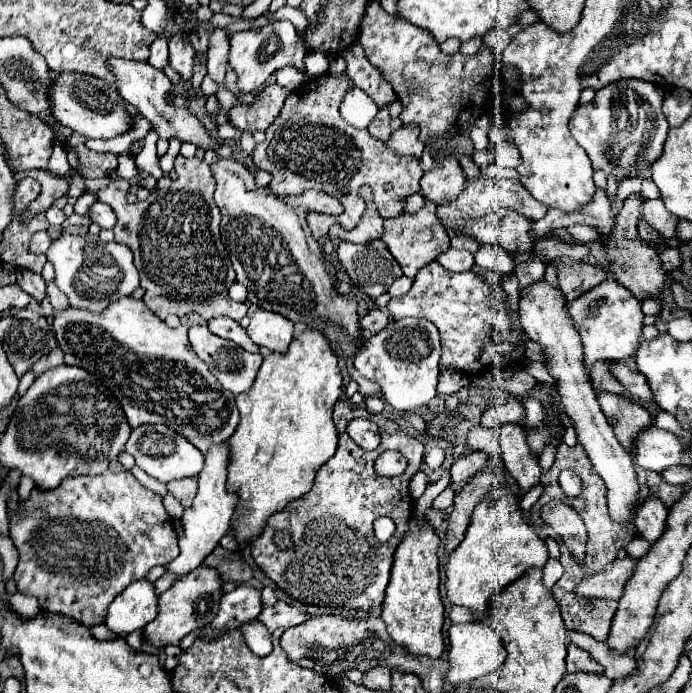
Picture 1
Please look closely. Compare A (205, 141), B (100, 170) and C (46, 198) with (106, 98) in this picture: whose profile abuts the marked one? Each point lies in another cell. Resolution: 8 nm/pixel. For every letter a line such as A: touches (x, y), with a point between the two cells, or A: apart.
A: touches (124, 99)
B: touches (79, 135)
C: apart

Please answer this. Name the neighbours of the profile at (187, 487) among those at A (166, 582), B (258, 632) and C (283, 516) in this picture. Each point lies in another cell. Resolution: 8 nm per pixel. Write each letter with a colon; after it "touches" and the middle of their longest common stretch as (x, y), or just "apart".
A: apart
B: apart
C: apart

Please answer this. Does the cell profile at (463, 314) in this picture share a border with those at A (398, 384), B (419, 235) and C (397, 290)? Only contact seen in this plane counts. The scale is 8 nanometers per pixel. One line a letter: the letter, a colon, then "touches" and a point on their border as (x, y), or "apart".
A: touches (433, 325)
B: touches (420, 268)
C: touches (407, 292)

